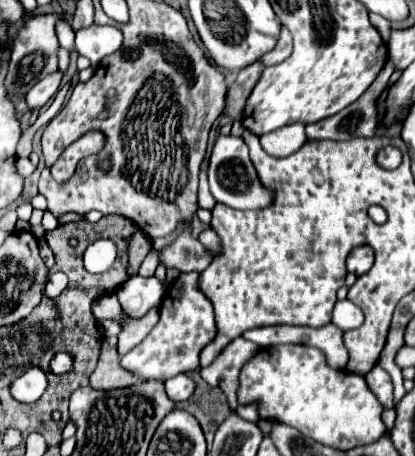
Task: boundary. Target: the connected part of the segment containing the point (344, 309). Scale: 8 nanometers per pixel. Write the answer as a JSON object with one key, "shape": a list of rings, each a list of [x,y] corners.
{"shape":[[[349,299],[345,301],[337,301],[335,309],[333,309],[333,323],[341,329],[341,331],[351,331],[361,327],[363,323],[363,313],[359,307],[355,307]]]}

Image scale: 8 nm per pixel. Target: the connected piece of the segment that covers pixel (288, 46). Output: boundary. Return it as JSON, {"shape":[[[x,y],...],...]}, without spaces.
{"shape":[[[283,27],[283,29],[281,29],[281,35],[279,35],[279,41],[277,41],[277,45],[275,45],[275,49],[269,51],[265,57],[261,57],[261,61],[263,61],[265,65],[281,63],[281,61],[285,61],[285,59],[291,55],[291,51],[293,51],[293,37],[289,35],[289,29]]]}

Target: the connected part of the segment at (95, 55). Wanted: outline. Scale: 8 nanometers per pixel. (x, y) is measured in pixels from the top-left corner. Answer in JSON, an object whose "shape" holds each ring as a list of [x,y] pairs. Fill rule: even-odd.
{"shape":[[[91,25],[75,33],[77,53],[87,57],[93,67],[97,67],[103,57],[113,55],[117,49],[121,49],[121,43],[123,43],[123,35],[121,29],[117,27]]]}

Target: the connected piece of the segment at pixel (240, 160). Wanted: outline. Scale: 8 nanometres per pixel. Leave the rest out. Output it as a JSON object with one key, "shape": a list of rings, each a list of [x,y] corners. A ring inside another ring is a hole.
{"shape":[[[219,135],[215,139],[209,159],[209,185],[215,201],[225,203],[227,207],[233,209],[263,209],[273,199],[273,193],[267,191],[257,179],[257,173],[249,159],[247,145],[243,143],[241,137],[233,137],[233,135]]]}

